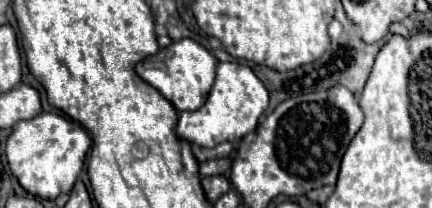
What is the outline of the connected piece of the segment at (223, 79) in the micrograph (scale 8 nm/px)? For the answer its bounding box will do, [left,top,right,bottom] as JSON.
[177,62,269,148]

